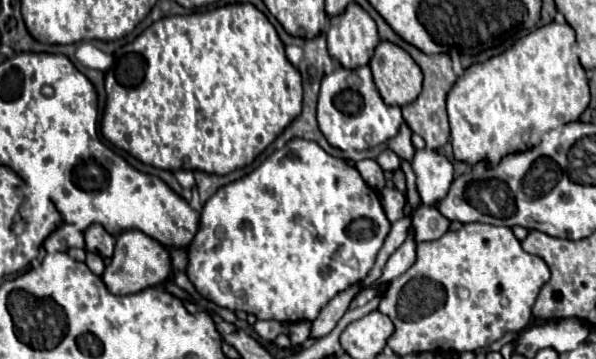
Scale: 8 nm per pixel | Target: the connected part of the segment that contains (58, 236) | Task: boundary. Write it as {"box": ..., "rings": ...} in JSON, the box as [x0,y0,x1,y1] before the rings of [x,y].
{"box":[43,223,85,251],"rings":[[[61,223],[43,243],[47,251],[67,251],[69,247],[85,247],[83,233],[69,223]]]}

